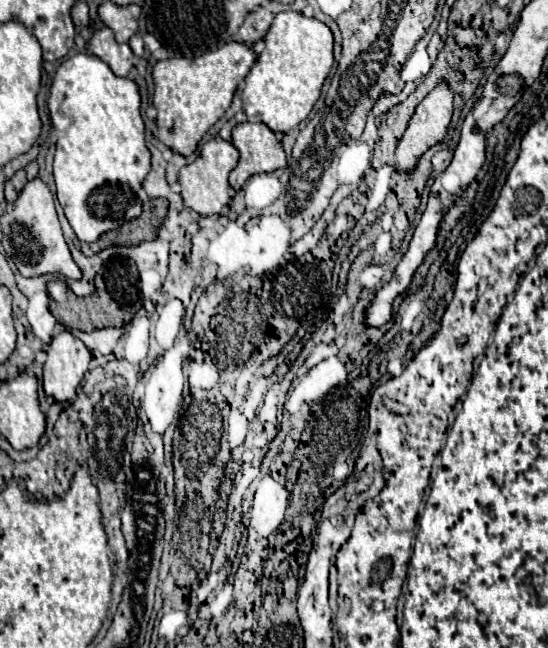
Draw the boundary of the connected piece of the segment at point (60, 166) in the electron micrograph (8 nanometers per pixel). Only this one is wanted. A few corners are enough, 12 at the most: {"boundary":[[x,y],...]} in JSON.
{"boundary":[[66,58],[48,110],[58,202],[78,240],[142,214],[140,92]]}

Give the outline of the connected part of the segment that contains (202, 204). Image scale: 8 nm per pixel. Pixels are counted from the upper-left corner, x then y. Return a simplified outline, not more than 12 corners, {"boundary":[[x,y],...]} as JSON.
{"boundary":[[220,136],[180,170],[184,206],[220,214],[240,152]]}

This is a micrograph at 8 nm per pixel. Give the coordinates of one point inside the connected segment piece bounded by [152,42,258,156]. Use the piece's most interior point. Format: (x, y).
(191, 94)

